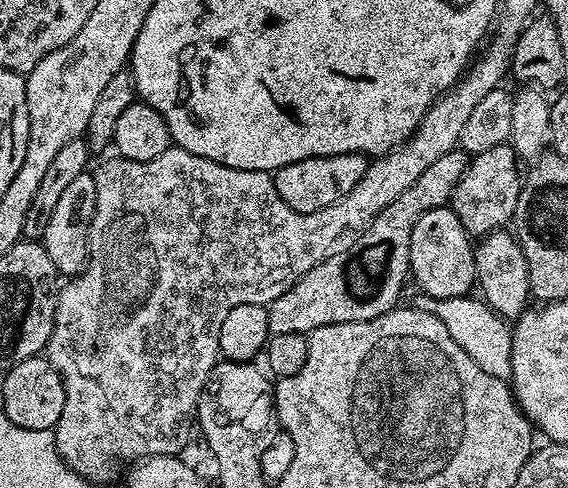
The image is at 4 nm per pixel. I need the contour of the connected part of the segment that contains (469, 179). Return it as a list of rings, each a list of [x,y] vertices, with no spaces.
[[[509,143],[495,145],[495,149],[487,149],[487,153],[479,153],[468,160],[451,200],[453,212],[468,235],[484,237],[492,231],[502,230],[512,220],[523,182],[523,171],[517,166],[517,153]]]

